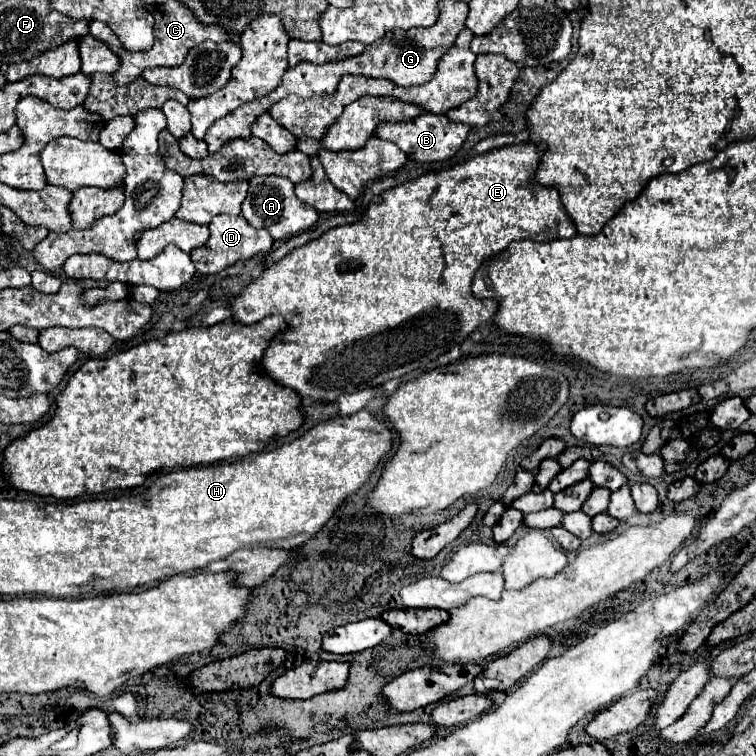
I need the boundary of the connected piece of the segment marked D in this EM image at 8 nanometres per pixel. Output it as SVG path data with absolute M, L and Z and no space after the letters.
M217 215L211 223L209 223L209 241L201 247L197 247L195 251L191 251L191 259L193 265L197 267L199 273L219 273L223 271L227 265L233 265L239 259L249 259L257 253L267 253L273 245L271 235L267 235L267 231L263 229L255 229L251 227L241 215L231 217L231 215Z

